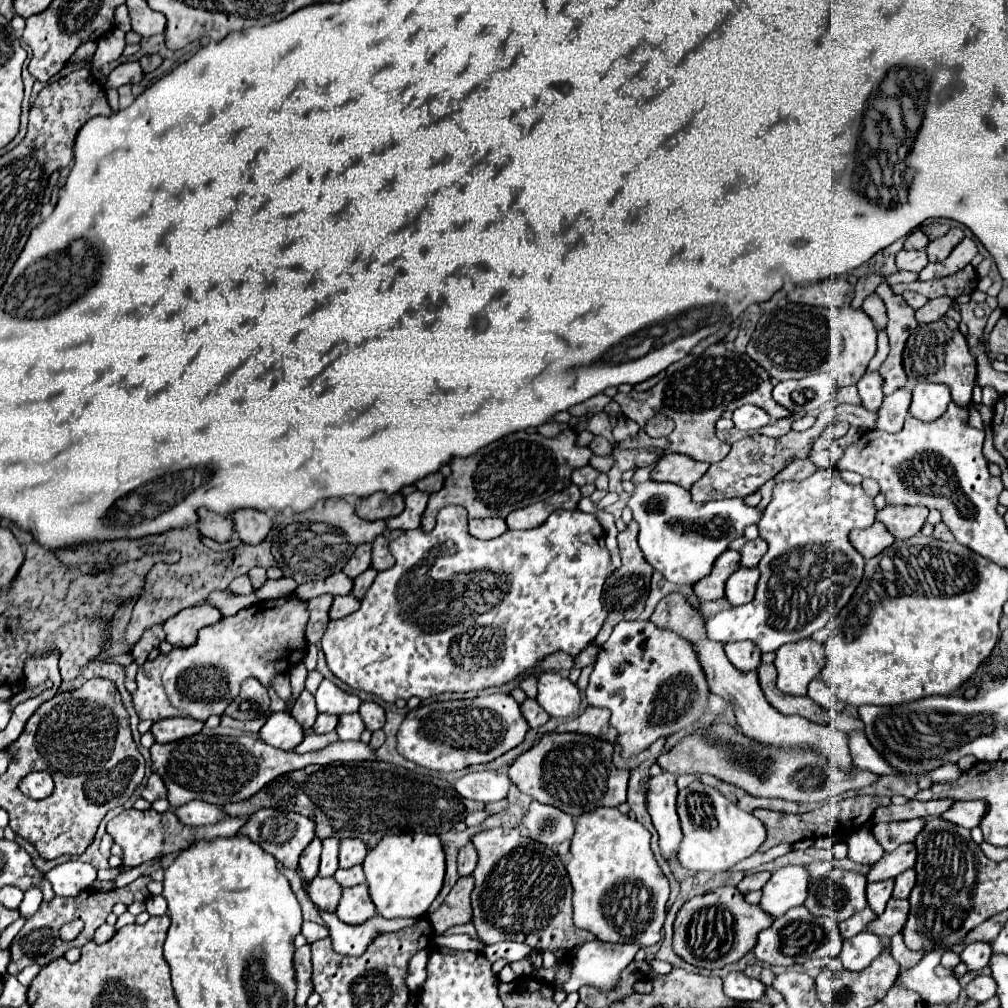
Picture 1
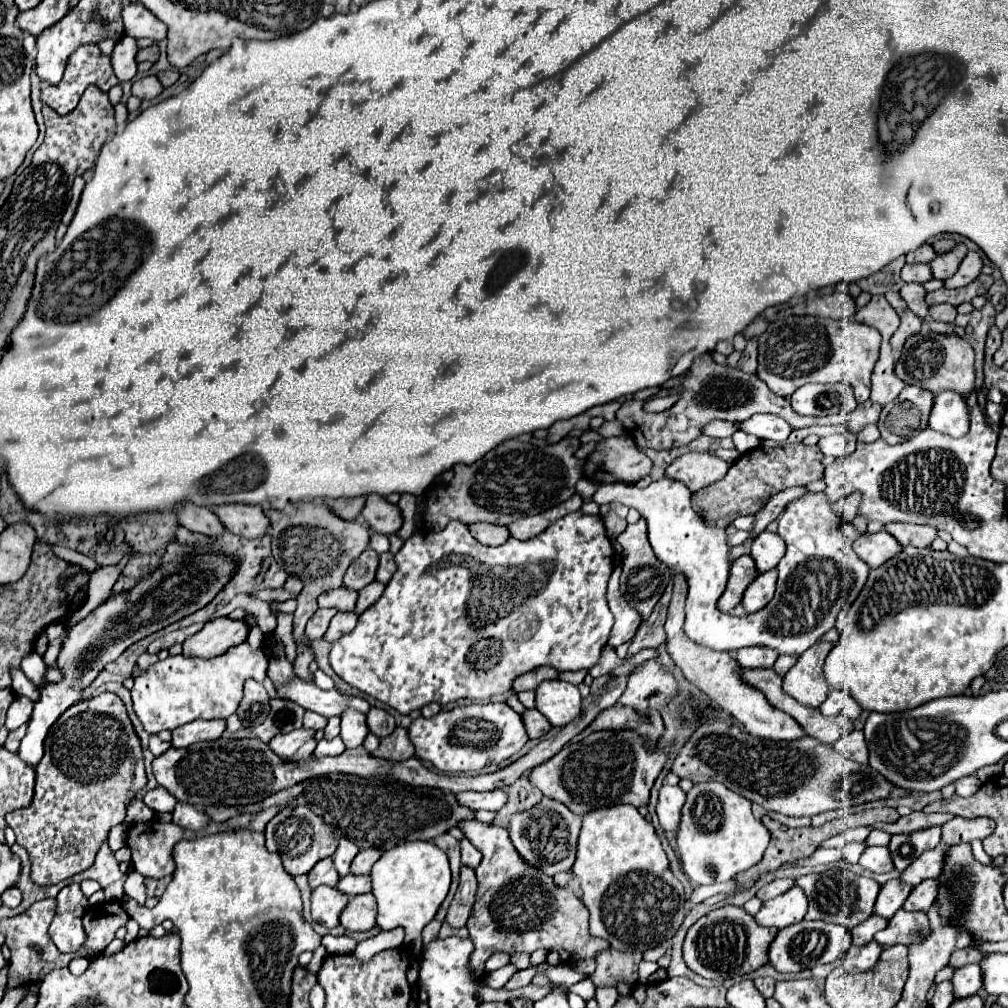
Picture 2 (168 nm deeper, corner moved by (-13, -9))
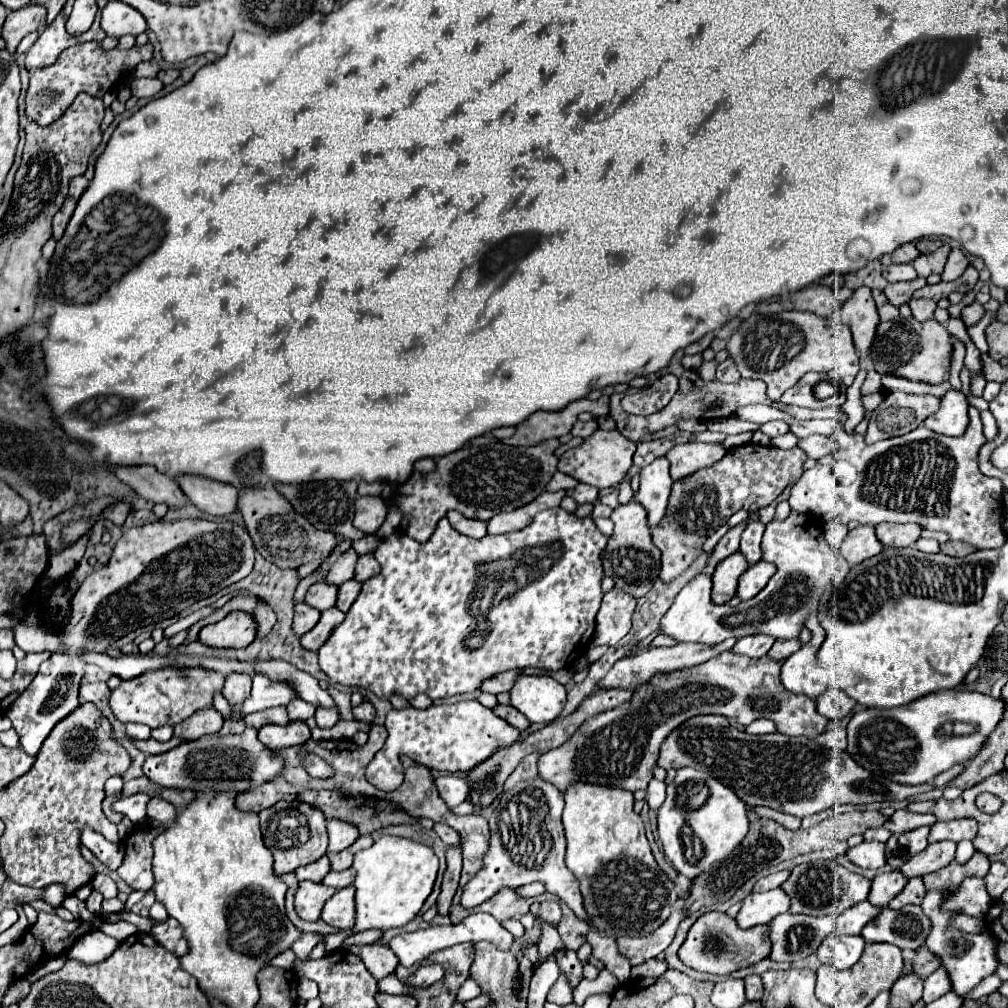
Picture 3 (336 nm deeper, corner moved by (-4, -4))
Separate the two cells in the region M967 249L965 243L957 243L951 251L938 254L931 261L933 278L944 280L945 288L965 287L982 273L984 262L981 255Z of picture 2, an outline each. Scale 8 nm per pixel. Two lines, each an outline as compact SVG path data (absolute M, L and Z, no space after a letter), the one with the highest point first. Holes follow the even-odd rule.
M957 243L955 247L952 247L951 251L938 254L930 263L933 278L946 280L948 277L955 275L959 264L968 255L967 249L965 243Z
M974 251L968 252L968 255L963 258L959 268L957 269L955 275L948 277L944 280L944 287L950 289L958 289L965 287L972 283L979 274L981 274L984 262L981 259L981 255Z

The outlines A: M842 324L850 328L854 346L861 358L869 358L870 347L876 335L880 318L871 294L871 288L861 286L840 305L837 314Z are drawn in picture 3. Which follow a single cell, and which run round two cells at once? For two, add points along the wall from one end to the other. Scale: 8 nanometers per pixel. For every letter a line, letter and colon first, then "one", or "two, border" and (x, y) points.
A: one

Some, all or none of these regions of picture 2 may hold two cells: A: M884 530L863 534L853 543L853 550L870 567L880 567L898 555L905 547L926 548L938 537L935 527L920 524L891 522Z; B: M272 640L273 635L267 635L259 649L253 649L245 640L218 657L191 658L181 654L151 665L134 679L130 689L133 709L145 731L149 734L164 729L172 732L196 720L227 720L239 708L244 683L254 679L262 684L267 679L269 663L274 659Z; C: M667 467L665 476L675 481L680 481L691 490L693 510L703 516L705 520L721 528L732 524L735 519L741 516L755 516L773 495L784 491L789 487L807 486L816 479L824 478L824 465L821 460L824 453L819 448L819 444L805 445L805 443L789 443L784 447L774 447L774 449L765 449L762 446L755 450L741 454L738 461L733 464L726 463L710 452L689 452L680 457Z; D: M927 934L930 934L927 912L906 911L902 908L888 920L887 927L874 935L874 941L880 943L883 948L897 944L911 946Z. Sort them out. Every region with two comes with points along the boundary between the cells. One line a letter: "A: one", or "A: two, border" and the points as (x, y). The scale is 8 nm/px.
A: two, border (884, 530), (894, 537), (904, 547)
B: one
C: two, border (730, 464), (726, 473), (721, 478), (692, 494)
D: one

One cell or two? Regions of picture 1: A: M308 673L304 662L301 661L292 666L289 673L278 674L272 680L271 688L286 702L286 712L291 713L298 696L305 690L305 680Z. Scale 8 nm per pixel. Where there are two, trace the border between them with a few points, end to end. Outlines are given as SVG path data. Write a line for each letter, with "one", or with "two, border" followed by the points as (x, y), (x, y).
A: two, border (289, 673), (291, 690), (289, 700), (286, 702)

